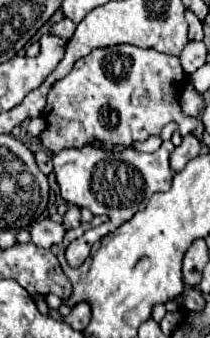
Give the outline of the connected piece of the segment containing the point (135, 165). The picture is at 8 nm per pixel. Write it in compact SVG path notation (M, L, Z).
M163 141L157 153L141 153L135 149L109 153L91 145L87 145L85 149L63 149L61 153L53 155L53 173L57 177L61 197L69 205L87 207L93 215L109 215L111 221L121 225L129 221L153 193L167 191L171 187L171 151L171 141Z

